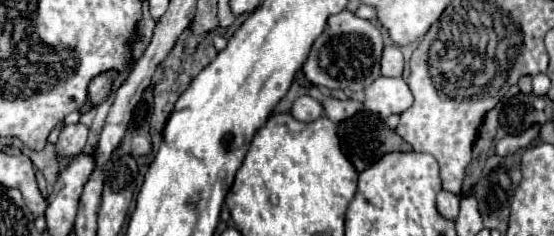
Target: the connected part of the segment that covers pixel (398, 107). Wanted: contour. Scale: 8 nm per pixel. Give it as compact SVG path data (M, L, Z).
M380 77L366 87L364 93L364 107L382 119L388 119L394 113L400 115L412 105L410 87L402 77Z

